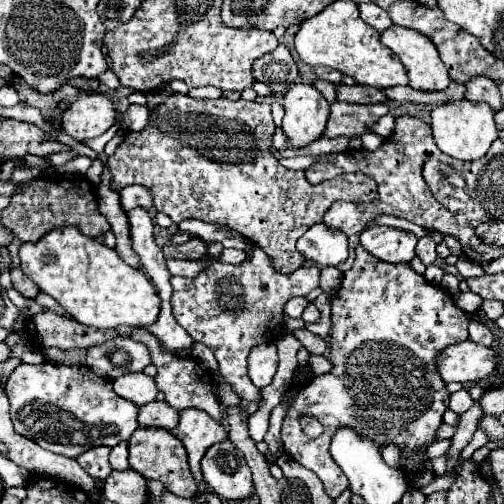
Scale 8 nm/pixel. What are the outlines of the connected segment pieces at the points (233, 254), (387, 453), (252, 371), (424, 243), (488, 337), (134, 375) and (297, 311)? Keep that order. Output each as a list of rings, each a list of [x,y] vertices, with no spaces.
[[[223,250],[223,254],[221,254],[219,260],[227,262],[227,264],[241,264],[247,258],[249,258],[249,254],[243,252],[243,250]]]
[[[389,444],[381,449],[383,459],[389,466],[395,467],[397,460],[400,458],[400,449],[394,444]]]
[[[273,342],[259,344],[249,354],[249,378],[251,382],[261,390],[271,384],[275,372],[277,372],[277,346]]]
[[[423,236],[419,242],[417,242],[417,248],[415,248],[415,252],[417,252],[417,256],[421,258],[421,262],[425,264],[425,266],[429,266],[429,264],[433,264],[435,260],[437,260],[437,252],[435,252],[435,242],[429,238],[429,236]]]
[[[471,316],[471,322],[469,322],[469,340],[477,342],[477,344],[483,344],[483,346],[491,346],[493,342],[493,334],[487,326],[479,324],[473,316]]]
[[[131,372],[123,374],[113,380],[113,390],[117,396],[131,400],[137,406],[143,406],[147,402],[153,402],[157,396],[157,386],[151,376],[145,376],[143,372]]]
[[[291,298],[291,300],[285,304],[285,314],[291,316],[291,318],[301,318],[305,306],[307,306],[307,300],[305,300],[305,298]]]

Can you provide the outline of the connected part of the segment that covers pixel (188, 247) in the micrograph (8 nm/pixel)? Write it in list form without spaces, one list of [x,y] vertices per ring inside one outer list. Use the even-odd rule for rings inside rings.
[[[191,238],[189,242],[185,244],[167,244],[163,248],[163,254],[165,258],[185,258],[185,260],[201,260],[205,258],[209,252],[207,252],[207,244],[199,238]]]

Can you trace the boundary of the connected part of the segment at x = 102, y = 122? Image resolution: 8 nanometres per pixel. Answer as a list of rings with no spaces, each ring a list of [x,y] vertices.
[[[79,94],[61,114],[63,132],[75,140],[97,138],[115,122],[115,104],[103,94]]]

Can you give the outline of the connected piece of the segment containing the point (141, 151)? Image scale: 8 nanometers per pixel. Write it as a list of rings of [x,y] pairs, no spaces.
[[[173,94],[163,104],[151,110],[149,122],[143,130],[127,130],[117,152],[109,156],[107,170],[111,174],[111,190],[121,192],[129,184],[145,186],[153,196],[153,206],[159,212],[165,212],[175,224],[195,218],[201,222],[229,226],[241,232],[255,246],[263,248],[271,256],[273,266],[279,272],[295,272],[305,262],[305,258],[299,256],[295,242],[313,224],[321,222],[331,202],[373,202],[373,198],[377,196],[377,186],[373,178],[367,178],[360,172],[344,173],[339,178],[311,186],[305,178],[305,172],[281,166],[279,160],[271,154],[269,146],[273,142],[273,132],[275,124],[271,118],[271,106],[267,102],[231,102],[227,98],[195,100],[191,96]]]

